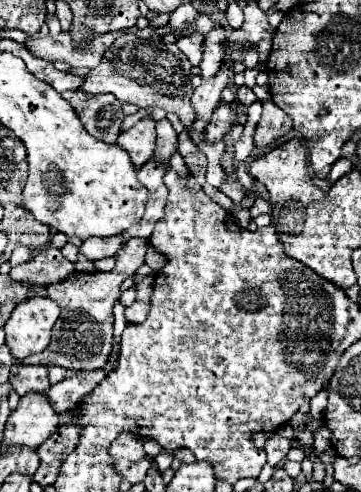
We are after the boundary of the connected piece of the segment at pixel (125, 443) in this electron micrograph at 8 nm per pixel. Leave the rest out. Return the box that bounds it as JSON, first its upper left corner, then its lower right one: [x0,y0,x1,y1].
[110,432,156,466]

